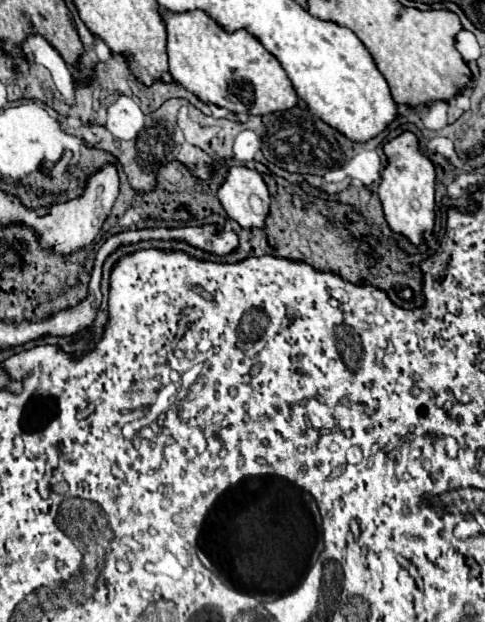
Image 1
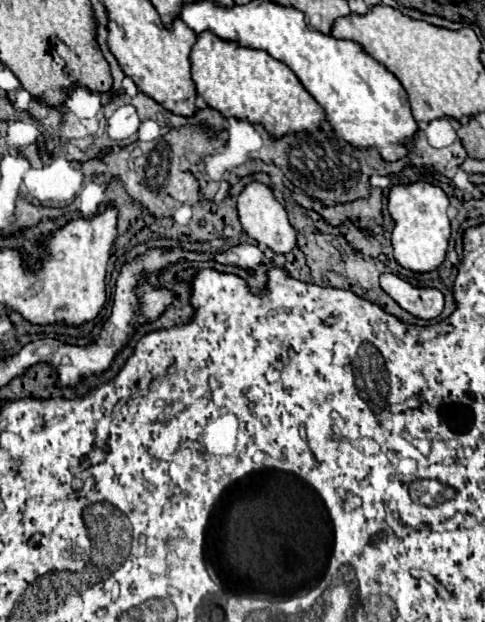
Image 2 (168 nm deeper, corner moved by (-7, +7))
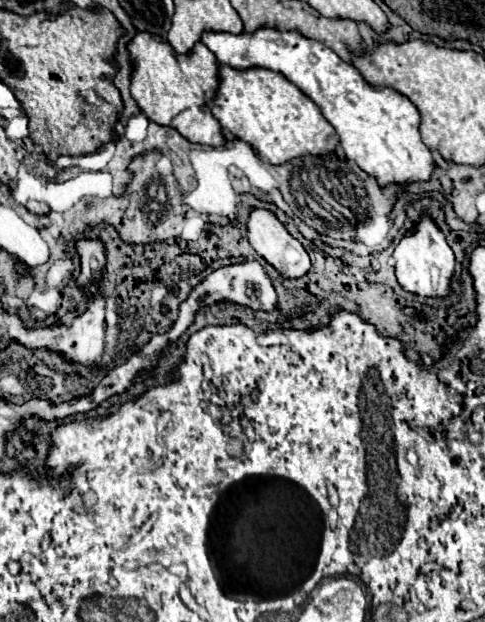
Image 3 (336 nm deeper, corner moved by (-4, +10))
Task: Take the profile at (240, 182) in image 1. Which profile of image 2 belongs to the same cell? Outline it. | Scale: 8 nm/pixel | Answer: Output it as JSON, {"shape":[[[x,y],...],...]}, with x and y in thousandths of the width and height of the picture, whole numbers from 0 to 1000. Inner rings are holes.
{"shape":[[[515,291],[491,317],[491,346],[495,346],[499,368],[511,375],[511,381],[532,387],[540,397],[557,397],[569,407],[594,407],[606,400],[610,371],[594,359],[586,333],[573,326],[573,320],[565,317],[565,310],[553,297],[544,297],[536,291]]]}

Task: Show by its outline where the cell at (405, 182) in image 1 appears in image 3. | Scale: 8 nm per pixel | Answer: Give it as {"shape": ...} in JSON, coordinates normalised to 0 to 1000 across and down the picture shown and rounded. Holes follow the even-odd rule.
{"shape":[[[872,347],[872,354],[847,370],[827,389],[814,395],[814,434],[827,463],[843,473],[872,476],[872,479],[918,479],[930,473],[930,447],[938,431],[938,412],[926,399],[913,373],[893,360],[889,350]]]}

